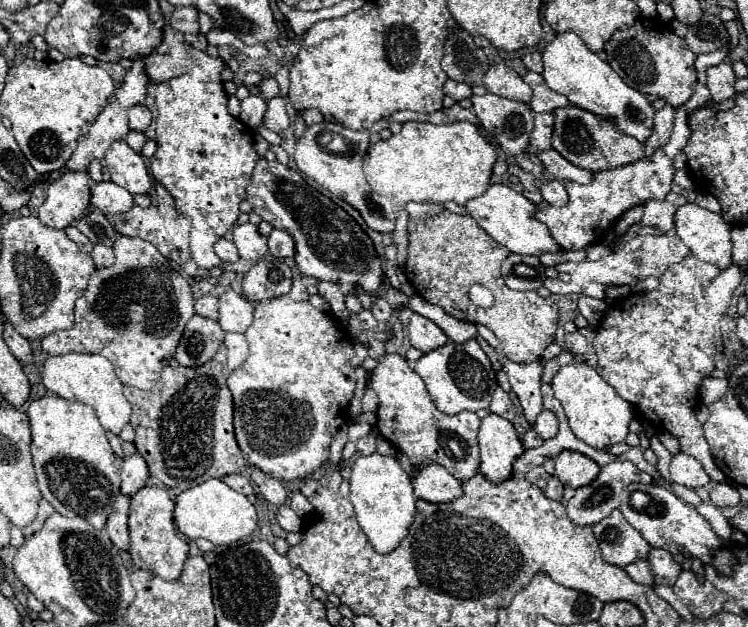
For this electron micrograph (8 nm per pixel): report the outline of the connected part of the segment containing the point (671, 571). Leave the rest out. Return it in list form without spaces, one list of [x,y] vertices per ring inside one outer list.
[[[654,550],[650,554],[650,562],[652,562],[652,568],[654,568],[656,580],[660,584],[674,586],[678,574],[680,574],[680,566],[672,560],[672,556],[666,550]]]

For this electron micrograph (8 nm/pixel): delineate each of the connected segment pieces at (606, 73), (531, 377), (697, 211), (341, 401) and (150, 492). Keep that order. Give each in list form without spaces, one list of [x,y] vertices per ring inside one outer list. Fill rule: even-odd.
[[[568,30],[558,32],[554,36],[554,40],[542,52],[542,68],[546,86],[554,92],[564,94],[570,104],[576,104],[606,118],[614,118],[620,130],[638,138],[640,142],[644,142],[650,136],[654,108],[648,104],[644,94],[624,84],[624,80],[608,66],[608,62],[604,62],[592,50],[588,50],[586,44],[574,32]]]
[[[502,358],[504,364],[504,372],[508,374],[508,382],[514,390],[514,394],[520,400],[520,406],[530,422],[530,426],[534,426],[538,414],[544,410],[542,404],[542,374],[544,374],[544,360],[538,358],[536,362],[528,362],[528,364],[516,364],[510,362],[506,358]]]
[[[686,202],[680,210],[676,210],[674,228],[682,242],[700,260],[718,264],[720,268],[726,268],[732,262],[730,224],[724,222],[722,214],[714,214],[694,202]]]
[[[288,294],[280,296],[280,298],[268,298],[268,300],[250,300],[254,306],[254,322],[250,324],[250,328],[244,332],[248,346],[250,346],[250,354],[246,358],[246,362],[236,368],[228,378],[228,390],[234,396],[234,426],[236,426],[236,440],[240,444],[240,448],[248,454],[248,462],[262,468],[264,472],[280,478],[280,480],[292,480],[292,478],[306,478],[312,470],[316,470],[318,466],[322,466],[328,458],[330,458],[330,442],[332,436],[336,434],[336,430],[344,424],[344,412],[348,410],[346,406],[350,404],[354,390],[358,386],[356,380],[356,366],[352,364],[354,356],[356,356],[356,340],[352,338],[350,332],[346,332],[346,322],[338,320],[332,312],[328,310],[320,310],[314,304],[310,304],[308,300],[296,302],[292,300]]]
[[[158,486],[142,488],[138,494],[132,496],[132,502],[130,502],[130,538],[132,538],[130,554],[132,554],[132,560],[142,570],[158,574],[164,580],[178,578],[178,574],[182,572],[182,566],[186,562],[186,556],[188,556],[186,554],[188,544],[180,538],[180,534],[174,526],[172,510],[174,510],[174,500],[170,498],[170,494],[164,488],[158,488]]]

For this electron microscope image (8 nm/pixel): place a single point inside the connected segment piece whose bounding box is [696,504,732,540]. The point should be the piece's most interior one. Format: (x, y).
(712, 513)

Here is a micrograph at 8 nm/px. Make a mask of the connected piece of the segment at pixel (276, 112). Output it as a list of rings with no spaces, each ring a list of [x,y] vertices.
[[[276,96],[272,100],[268,100],[268,110],[264,114],[264,126],[274,130],[274,132],[282,132],[290,126],[290,118],[286,114],[286,98],[284,96]]]

